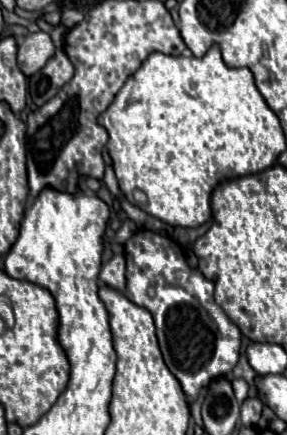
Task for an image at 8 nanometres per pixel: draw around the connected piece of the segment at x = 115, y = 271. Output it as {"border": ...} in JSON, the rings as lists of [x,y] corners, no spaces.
{"border":[[[113,256],[109,262],[105,262],[103,268],[101,268],[99,278],[101,278],[101,282],[105,286],[123,292],[125,286],[127,286],[127,278],[125,278],[125,258],[123,256]]]}

